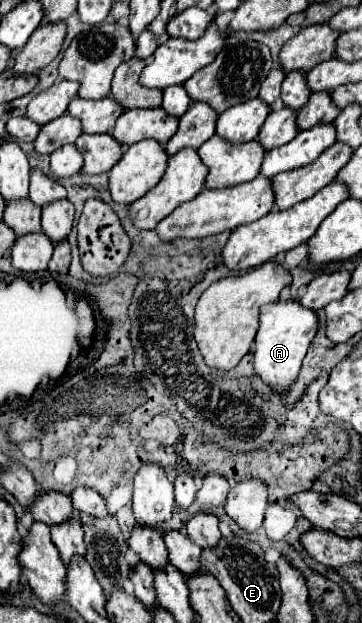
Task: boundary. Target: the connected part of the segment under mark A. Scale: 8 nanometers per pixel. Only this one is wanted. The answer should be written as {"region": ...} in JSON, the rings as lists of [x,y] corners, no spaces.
{"region":[[[277,299],[265,307],[261,307],[259,315],[259,331],[255,337],[255,373],[279,395],[287,393],[293,385],[301,359],[305,357],[309,343],[317,333],[319,321],[313,309],[307,309],[299,303],[299,299]]]}

